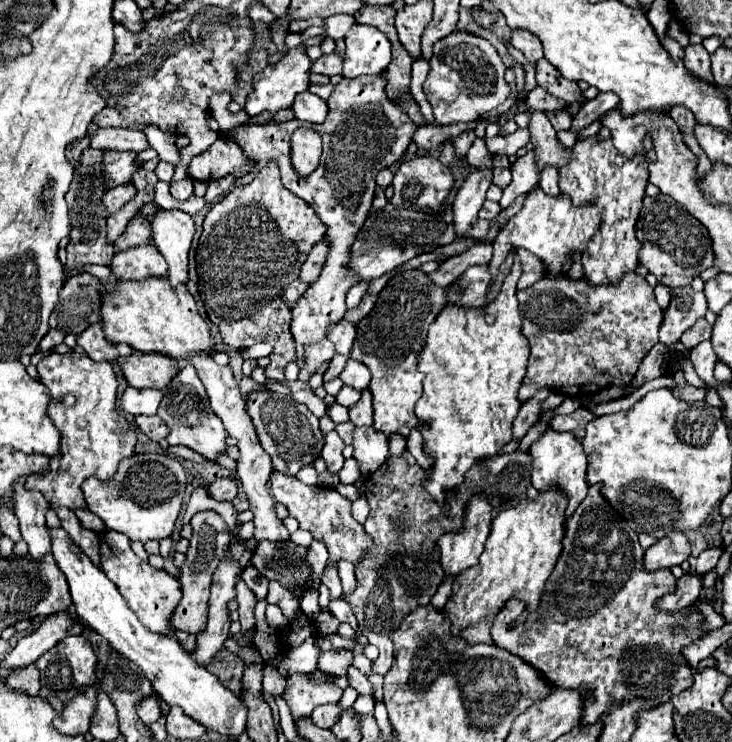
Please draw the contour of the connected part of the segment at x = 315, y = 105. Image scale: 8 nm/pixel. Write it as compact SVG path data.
M311 92L297 94L291 110L293 110L293 114L295 114L297 120L313 122L313 124L323 122L325 116L327 116L327 104L319 96L315 96Z

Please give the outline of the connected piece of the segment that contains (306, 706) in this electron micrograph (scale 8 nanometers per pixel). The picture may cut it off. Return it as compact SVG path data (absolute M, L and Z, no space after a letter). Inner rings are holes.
M293 674L287 678L287 690L285 690L285 700L291 708L291 714L295 718L311 716L313 708L319 704L331 704L341 700L343 690L337 686L329 684L313 684L307 674Z

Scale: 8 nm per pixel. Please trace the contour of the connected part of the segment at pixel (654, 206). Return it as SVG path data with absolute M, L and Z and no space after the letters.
M645 198L635 230L637 240L643 244L639 252L641 264L667 288L687 286L701 274L701 270L713 266L713 250L705 226L701 226L701 222L685 212L675 200Z

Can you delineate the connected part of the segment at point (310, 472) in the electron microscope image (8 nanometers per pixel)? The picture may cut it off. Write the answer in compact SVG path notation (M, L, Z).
M303 466L297 473L296 477L309 486L317 485L317 472L313 466Z

